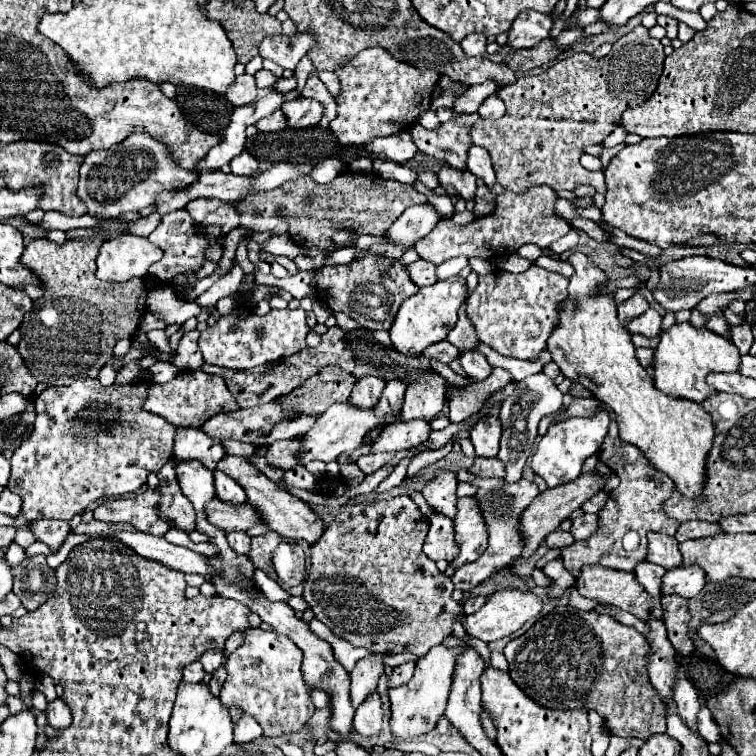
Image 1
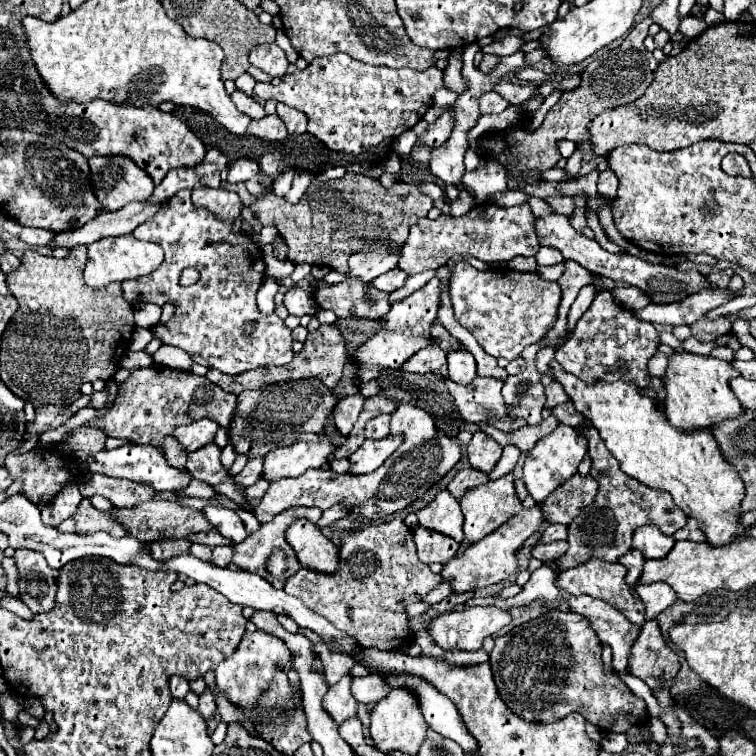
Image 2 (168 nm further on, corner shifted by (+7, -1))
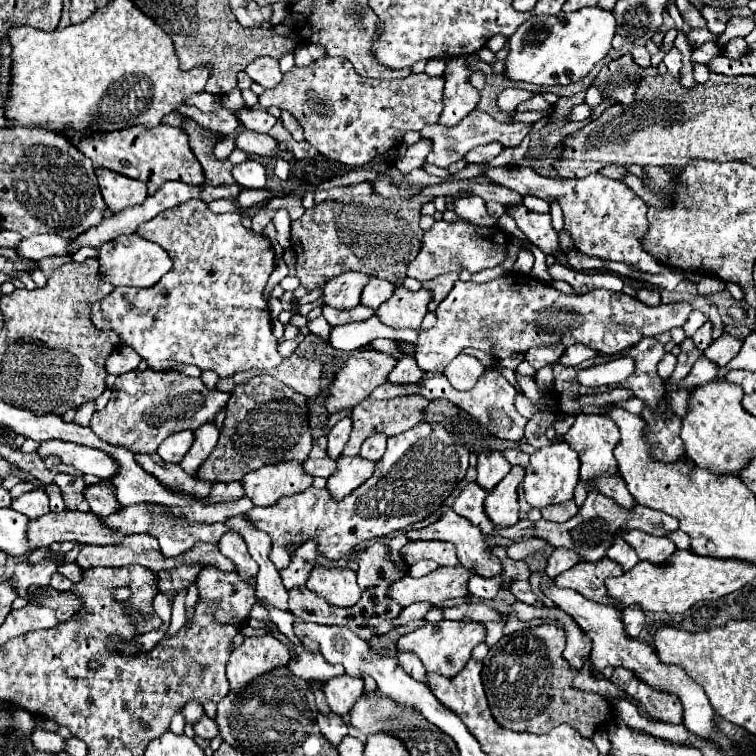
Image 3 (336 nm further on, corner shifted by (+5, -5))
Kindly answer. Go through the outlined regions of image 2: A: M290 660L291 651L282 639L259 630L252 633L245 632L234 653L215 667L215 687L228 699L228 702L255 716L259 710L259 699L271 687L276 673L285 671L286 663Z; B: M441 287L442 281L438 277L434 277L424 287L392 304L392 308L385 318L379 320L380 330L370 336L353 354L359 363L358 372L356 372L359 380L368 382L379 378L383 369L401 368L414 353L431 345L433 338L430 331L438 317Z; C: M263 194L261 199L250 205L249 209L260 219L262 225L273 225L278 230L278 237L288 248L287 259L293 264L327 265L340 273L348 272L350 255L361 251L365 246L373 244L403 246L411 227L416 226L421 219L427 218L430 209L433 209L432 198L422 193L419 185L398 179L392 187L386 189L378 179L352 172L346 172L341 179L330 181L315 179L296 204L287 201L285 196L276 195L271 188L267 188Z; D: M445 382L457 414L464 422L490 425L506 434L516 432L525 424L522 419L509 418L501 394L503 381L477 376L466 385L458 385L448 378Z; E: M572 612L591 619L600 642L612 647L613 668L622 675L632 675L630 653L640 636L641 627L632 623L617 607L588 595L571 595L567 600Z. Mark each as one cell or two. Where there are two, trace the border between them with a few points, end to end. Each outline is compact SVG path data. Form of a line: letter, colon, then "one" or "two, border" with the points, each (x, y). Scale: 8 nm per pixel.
A: one
B: one
C: one
D: one
E: one

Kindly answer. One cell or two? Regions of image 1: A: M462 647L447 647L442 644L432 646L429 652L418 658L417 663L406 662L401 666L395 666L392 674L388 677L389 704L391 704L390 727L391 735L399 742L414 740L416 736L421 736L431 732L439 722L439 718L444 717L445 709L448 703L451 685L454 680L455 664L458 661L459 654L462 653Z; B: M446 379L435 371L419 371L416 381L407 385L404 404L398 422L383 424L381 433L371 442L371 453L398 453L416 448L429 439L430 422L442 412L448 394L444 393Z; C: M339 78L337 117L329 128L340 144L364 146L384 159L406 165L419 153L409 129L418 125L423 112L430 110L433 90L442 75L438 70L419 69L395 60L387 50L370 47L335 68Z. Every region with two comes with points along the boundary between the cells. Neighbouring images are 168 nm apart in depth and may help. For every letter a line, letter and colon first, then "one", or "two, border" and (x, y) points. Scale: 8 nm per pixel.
A: two, border (415, 663), (411, 677), (405, 683), (391, 689)
B: two, border (399, 419), (403, 421), (422, 419), (429, 423)
C: two, border (408, 131), (403, 129), (389, 135), (375, 137), (362, 145)

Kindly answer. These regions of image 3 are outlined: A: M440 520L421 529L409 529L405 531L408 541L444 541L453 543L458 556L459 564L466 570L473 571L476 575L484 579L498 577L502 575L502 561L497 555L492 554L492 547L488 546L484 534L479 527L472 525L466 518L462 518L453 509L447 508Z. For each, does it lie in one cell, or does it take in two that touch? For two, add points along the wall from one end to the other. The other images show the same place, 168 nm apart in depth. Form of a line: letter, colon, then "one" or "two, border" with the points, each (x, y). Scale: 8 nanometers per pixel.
A: one

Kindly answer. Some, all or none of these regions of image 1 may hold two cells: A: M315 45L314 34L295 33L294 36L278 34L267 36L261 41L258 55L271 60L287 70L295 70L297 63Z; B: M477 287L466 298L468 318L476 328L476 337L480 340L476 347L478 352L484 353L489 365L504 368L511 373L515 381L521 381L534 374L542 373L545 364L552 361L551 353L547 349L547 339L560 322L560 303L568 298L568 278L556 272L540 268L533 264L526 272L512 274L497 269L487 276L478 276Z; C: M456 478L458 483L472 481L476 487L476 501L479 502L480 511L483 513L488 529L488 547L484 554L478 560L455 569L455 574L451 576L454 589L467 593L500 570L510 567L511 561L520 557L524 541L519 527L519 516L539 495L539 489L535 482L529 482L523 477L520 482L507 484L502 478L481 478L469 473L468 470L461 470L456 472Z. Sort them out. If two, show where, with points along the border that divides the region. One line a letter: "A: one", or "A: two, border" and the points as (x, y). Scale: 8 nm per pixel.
A: one
B: two, border (480, 343), (485, 343), (503, 355), (518, 359), (532, 359), (546, 350)
C: one

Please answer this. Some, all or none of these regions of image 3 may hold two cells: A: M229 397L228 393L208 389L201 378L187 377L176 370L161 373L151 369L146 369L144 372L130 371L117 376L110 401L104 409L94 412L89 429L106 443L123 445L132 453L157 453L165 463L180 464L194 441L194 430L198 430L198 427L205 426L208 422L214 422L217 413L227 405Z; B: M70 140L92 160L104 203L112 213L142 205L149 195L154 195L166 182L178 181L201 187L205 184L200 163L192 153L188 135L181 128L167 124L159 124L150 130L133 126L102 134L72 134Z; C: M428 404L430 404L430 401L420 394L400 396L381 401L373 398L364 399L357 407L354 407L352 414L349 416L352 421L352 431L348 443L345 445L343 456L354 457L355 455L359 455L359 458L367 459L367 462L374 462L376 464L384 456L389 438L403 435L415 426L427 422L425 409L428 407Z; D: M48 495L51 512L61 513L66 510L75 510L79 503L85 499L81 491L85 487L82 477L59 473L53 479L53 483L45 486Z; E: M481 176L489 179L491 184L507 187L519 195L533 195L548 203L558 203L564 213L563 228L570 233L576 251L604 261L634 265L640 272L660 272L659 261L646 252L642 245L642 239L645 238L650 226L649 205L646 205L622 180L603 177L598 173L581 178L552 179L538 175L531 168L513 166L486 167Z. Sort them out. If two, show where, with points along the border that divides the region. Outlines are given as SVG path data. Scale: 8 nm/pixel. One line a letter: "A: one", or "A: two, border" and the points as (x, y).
A: two, border (193, 431), (184, 429), (169, 434), (157, 446), (156, 452)
B: two, border (95, 169), (98, 167), (107, 168), (126, 177), (141, 180), (145, 184), (148, 195)
C: two, border (388, 438), (383, 433), (372, 434), (360, 446), (359, 454)
D: two, border (53, 483), (60, 490), (62, 500), (69, 509)
E: one

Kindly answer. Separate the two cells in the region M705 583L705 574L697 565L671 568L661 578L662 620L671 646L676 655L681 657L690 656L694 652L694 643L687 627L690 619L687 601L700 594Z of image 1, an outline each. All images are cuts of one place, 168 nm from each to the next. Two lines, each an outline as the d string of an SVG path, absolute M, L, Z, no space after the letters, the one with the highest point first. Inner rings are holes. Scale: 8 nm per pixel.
M697 565L671 568L661 578L661 597L677 595L691 599L700 594L705 586L706 578L702 568Z
M677 595L660 597L663 610L662 620L667 628L667 638L675 649L676 655L690 656L694 652L692 638L689 636L688 622L690 619L686 598Z

